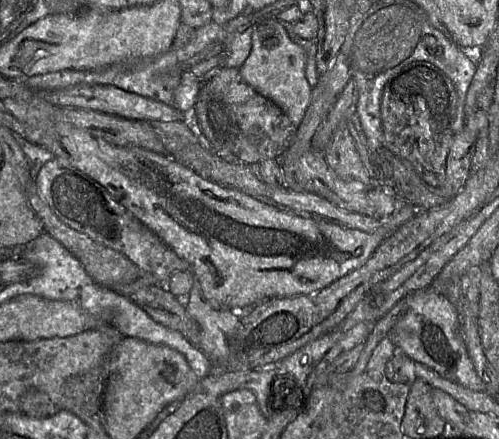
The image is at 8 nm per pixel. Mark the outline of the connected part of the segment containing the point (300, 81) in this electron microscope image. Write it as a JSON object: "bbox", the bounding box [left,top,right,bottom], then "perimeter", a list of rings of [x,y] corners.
{"bbox":[240,18,312,128],"perimeter":[[[265,18],[253,25],[252,51],[240,73],[259,94],[278,105],[297,128],[309,106],[312,88],[306,78],[305,48],[293,41],[281,20]]]}

